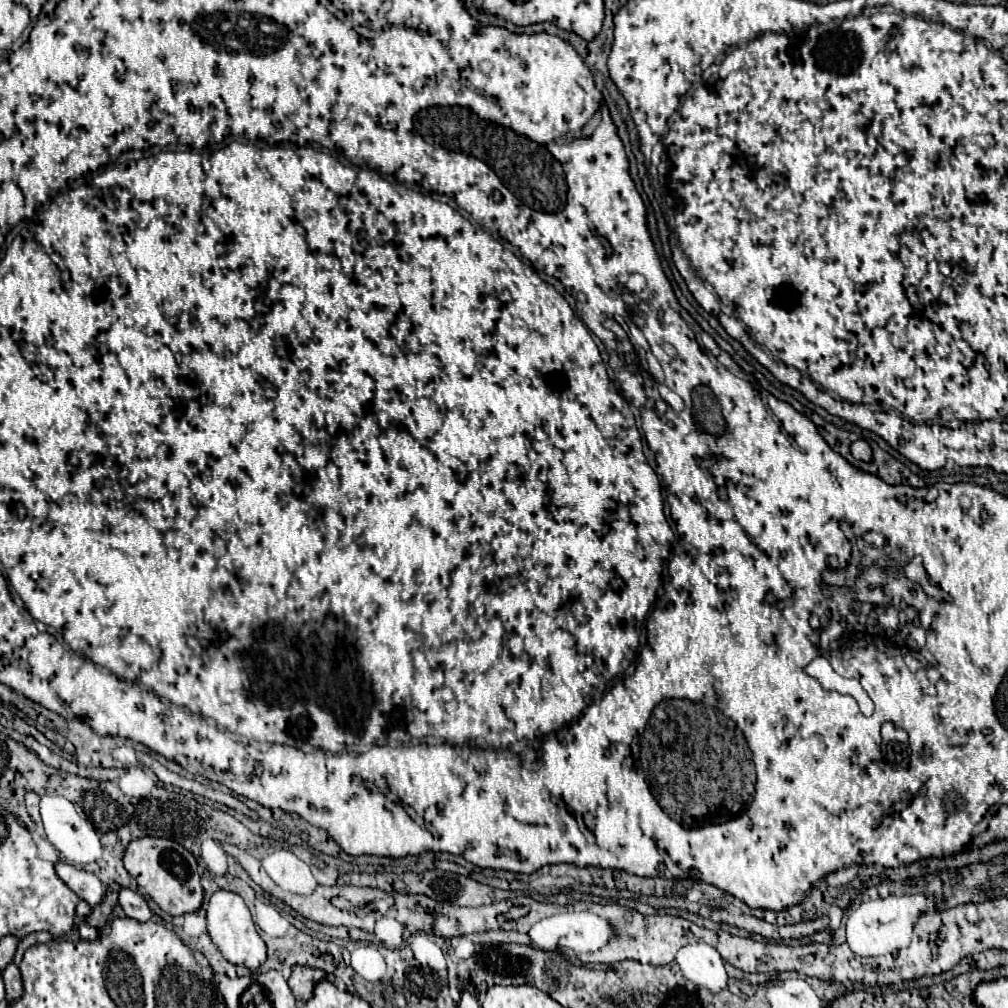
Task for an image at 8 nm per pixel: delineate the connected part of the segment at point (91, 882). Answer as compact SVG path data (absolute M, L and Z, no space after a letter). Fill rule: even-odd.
M56 861L54 869L58 873L58 877L80 897L84 899L90 907L96 907L102 897L104 897L104 887L100 883L100 879L94 873L88 873L84 869L72 867L64 861Z

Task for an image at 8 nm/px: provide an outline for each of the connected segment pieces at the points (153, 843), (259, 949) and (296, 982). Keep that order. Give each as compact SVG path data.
M160 837L134 839L126 847L124 867L136 879L138 887L142 887L162 911L170 915L184 915L200 909L204 891L200 885L198 863L194 855L186 851L180 843L172 839L160 839Z
M216 891L206 907L206 919L208 919L208 935L214 941L214 945L220 949L220 953L234 965L244 965L250 971L258 971L262 963L266 961L266 945L262 937L256 931L256 925L252 921L250 909L246 907L244 899L238 893L232 891Z
M300 965L292 967L292 975L288 979L288 985L290 985L298 1003L308 1001L312 997L312 989L314 989L314 983L316 983L314 977L316 975L314 975L312 967L300 967Z

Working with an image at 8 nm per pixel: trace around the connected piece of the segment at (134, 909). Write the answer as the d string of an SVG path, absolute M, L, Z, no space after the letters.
M122 887L120 889L120 895L118 895L118 905L124 909L124 913L130 917L130 919L136 919L136 921L148 921L152 917L152 911L148 907L148 903L144 901L144 897L132 889L126 889Z

